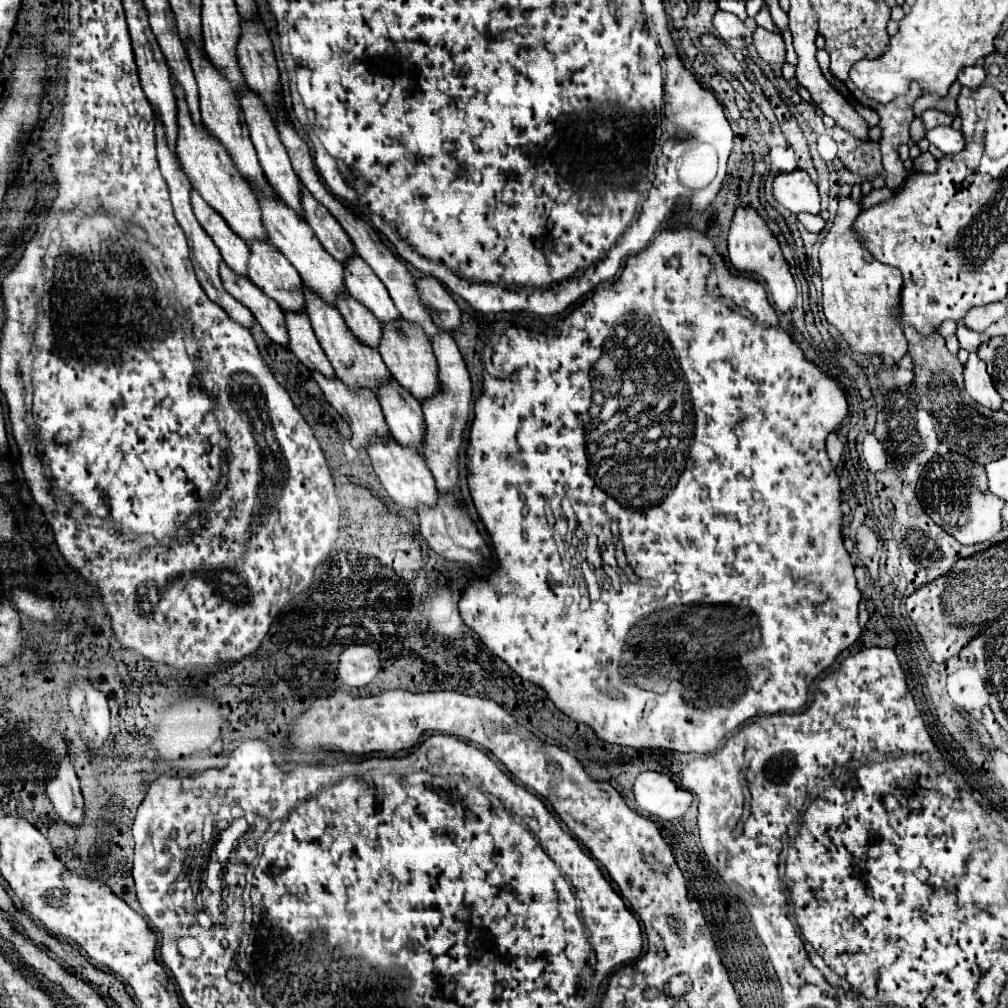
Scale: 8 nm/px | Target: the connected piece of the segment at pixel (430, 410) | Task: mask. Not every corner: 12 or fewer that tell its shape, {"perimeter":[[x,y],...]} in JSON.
{"perimeter":[[449,332],[431,338],[439,394],[425,398],[423,456],[459,496],[471,378]]}

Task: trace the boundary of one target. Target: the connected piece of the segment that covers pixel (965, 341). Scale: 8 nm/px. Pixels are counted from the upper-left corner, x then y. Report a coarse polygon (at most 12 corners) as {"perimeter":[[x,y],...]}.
{"perimeter":[[963,320],[957,322],[961,348],[977,352],[981,334],[969,330]]}

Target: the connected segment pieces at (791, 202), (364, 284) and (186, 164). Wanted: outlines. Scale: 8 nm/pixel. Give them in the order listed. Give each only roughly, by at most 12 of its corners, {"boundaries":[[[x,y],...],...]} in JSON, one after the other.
{"boundaries":[[[805,170],[779,174],[777,202],[819,214],[819,190]],[[361,256],[343,262],[347,290],[379,318],[399,318],[385,284]],[[181,86],[175,152],[191,186],[245,242],[267,240],[251,186],[195,124]]]}

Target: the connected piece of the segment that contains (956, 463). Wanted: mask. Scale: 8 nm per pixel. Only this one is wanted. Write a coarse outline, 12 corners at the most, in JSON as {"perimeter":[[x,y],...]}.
{"perimeter":[[949,452],[933,458],[917,496],[961,544],[1003,528],[1005,500],[985,466]]}

